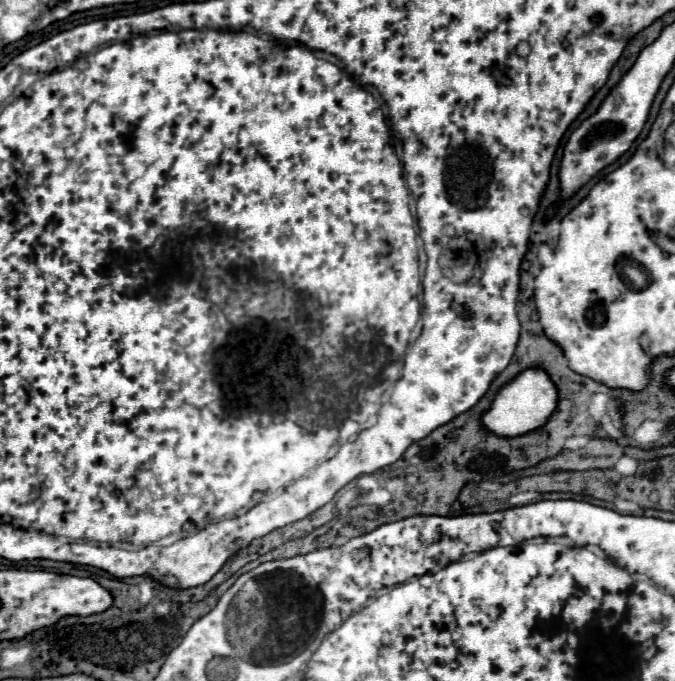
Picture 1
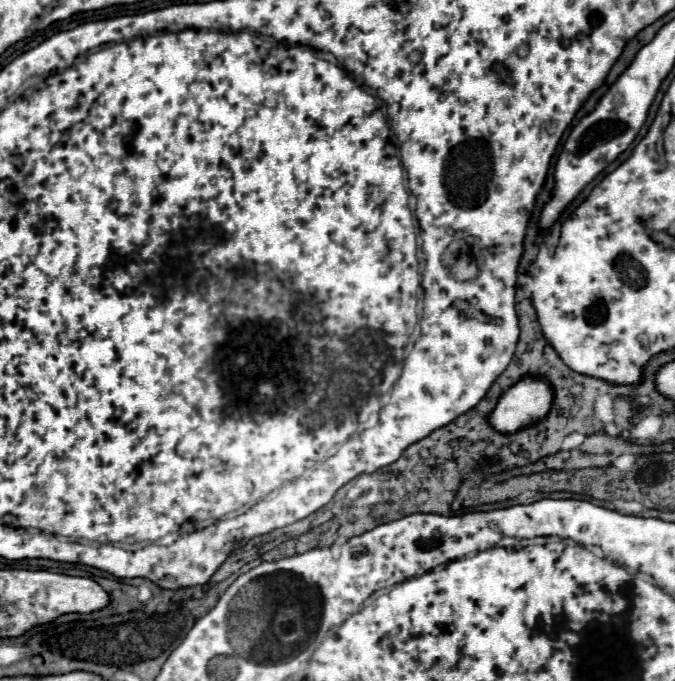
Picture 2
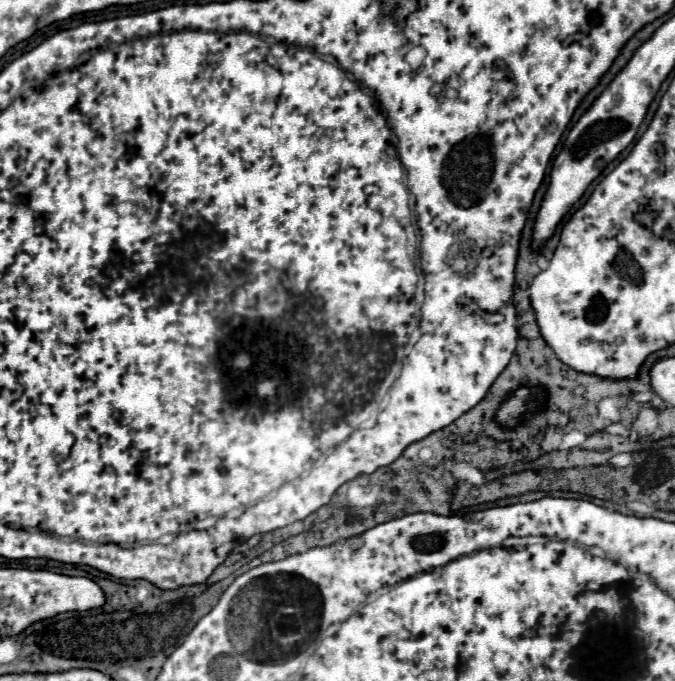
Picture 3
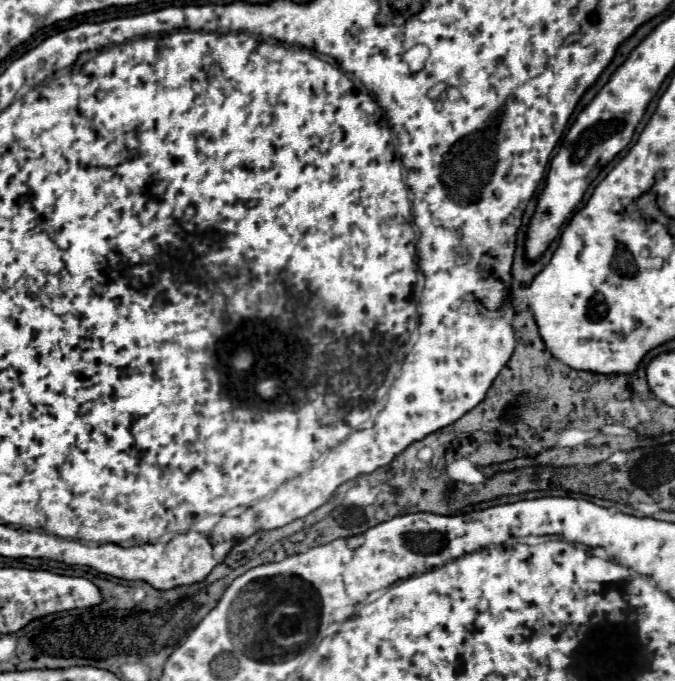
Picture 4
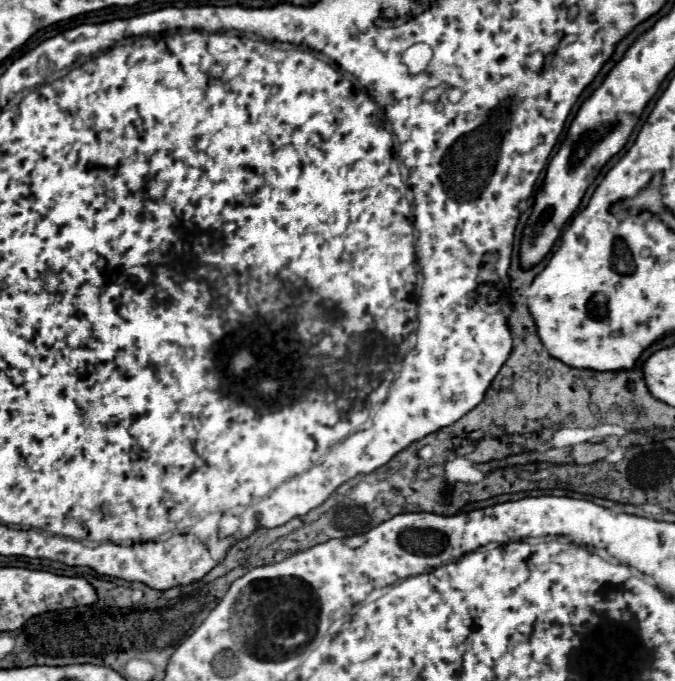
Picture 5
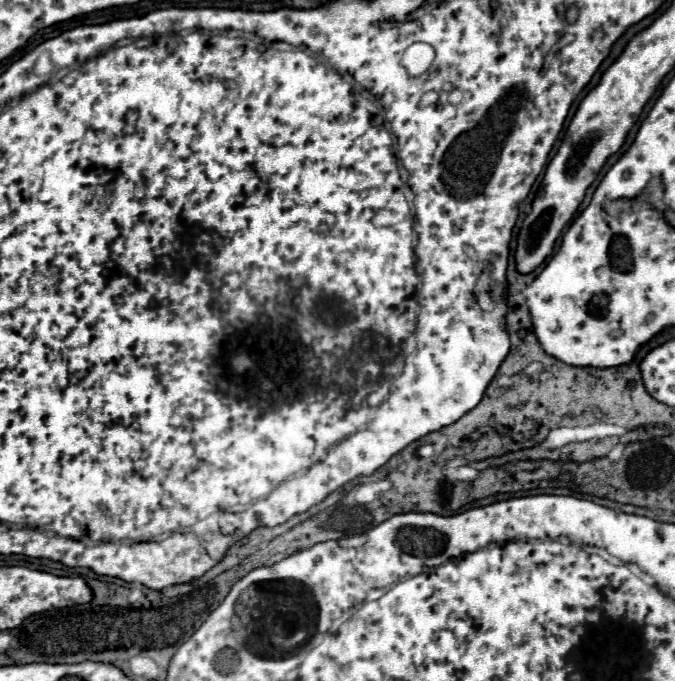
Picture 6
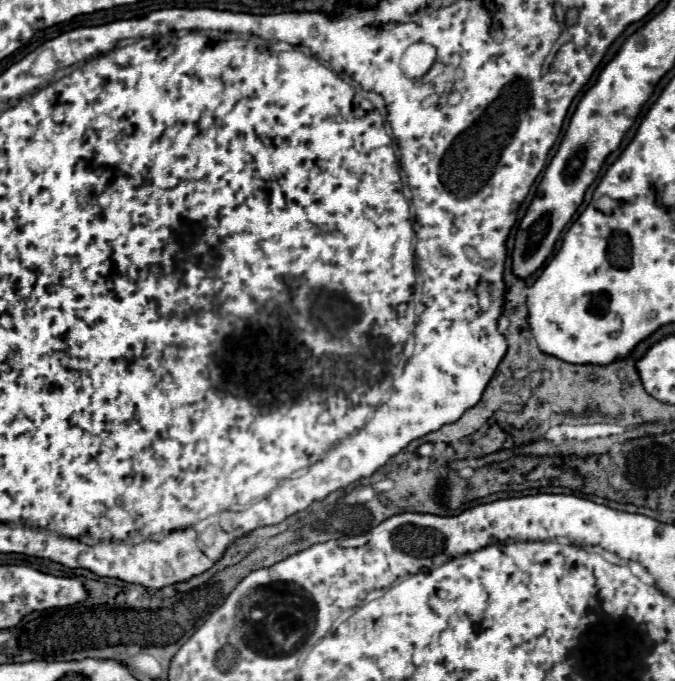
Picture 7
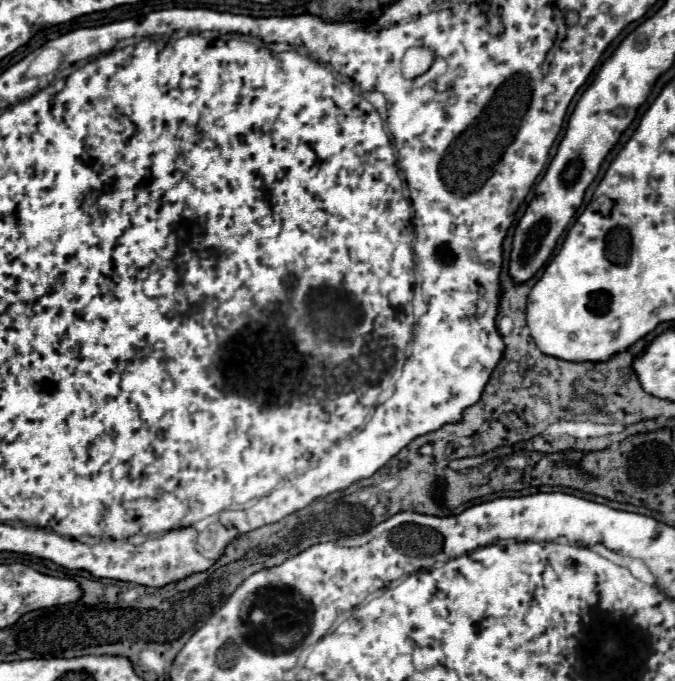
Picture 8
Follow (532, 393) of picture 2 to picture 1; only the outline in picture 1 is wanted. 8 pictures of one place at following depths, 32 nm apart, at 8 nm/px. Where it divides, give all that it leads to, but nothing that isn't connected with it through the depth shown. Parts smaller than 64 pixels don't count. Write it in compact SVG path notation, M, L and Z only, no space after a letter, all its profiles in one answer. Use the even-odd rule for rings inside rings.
M526 368L516 376L516 380L510 380L500 388L500 392L494 396L490 408L480 416L480 424L488 428L488 432L496 436L522 436L528 434L540 424L546 424L552 412L558 406L560 392L556 392L556 384L552 384L552 376L544 372L544 368Z

